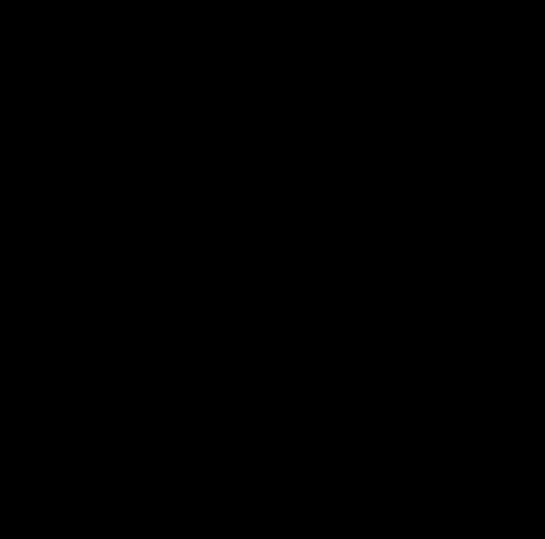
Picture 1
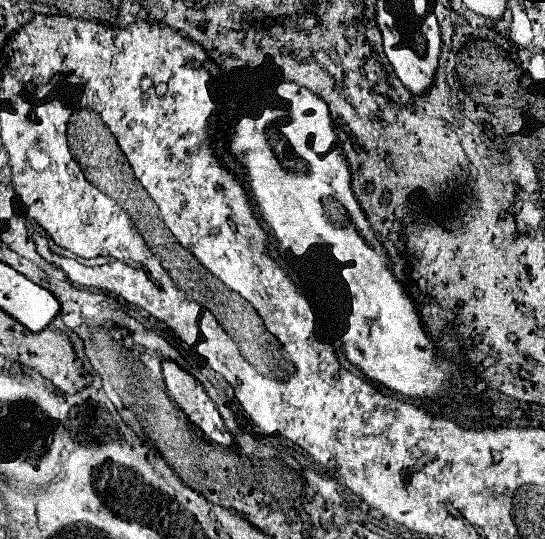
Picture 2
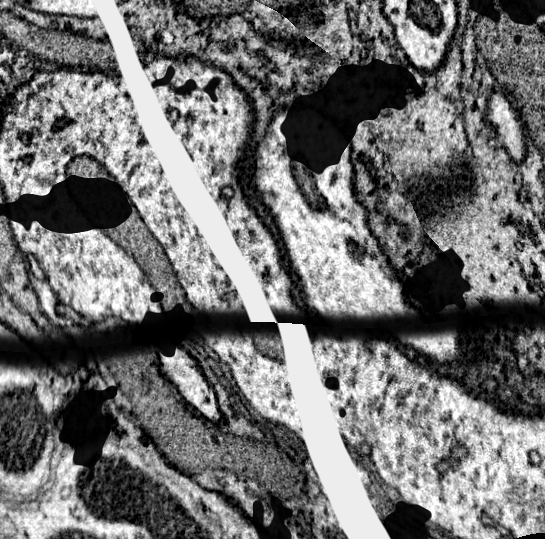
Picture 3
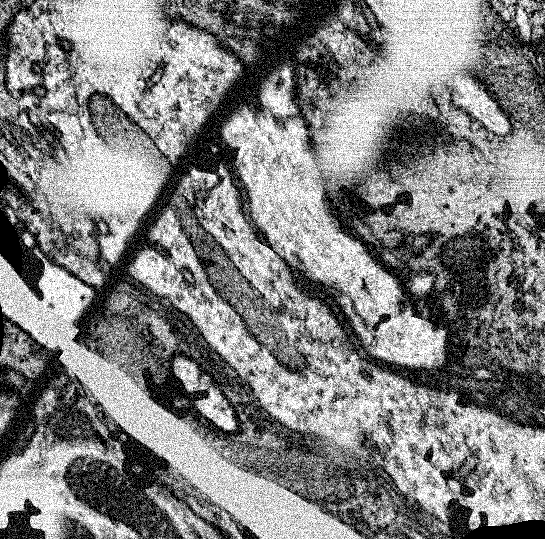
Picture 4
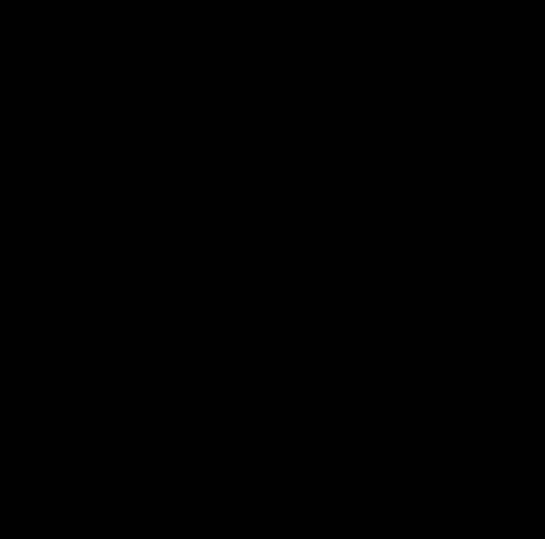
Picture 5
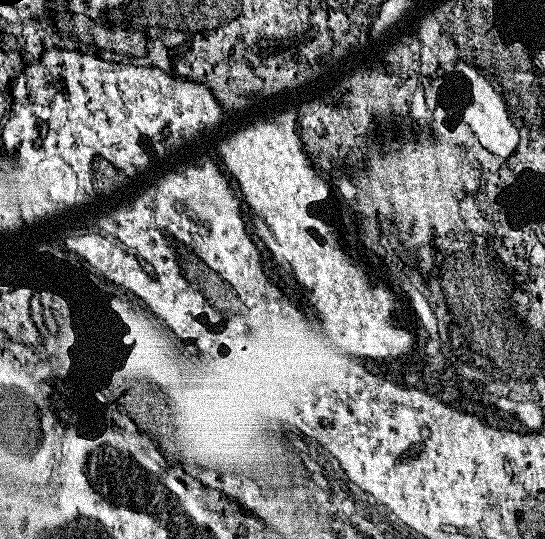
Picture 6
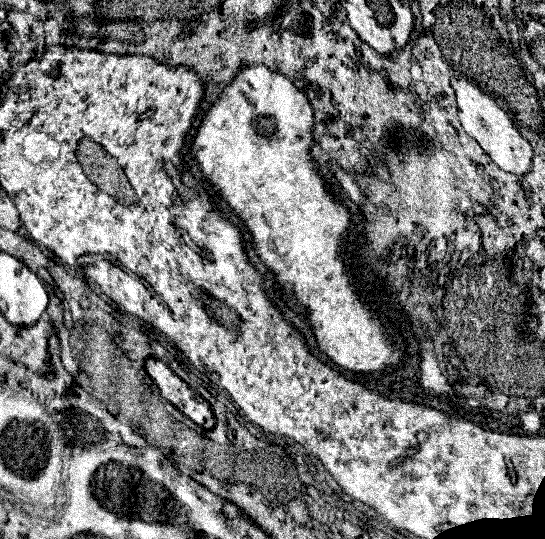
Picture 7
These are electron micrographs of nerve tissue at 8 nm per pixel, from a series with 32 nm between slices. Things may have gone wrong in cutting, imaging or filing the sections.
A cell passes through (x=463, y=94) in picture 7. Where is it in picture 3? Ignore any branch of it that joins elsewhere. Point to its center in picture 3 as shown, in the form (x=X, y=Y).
(x=499, y=113)

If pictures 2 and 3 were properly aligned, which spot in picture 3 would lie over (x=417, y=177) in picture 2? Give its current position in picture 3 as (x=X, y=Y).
(x=417, y=176)

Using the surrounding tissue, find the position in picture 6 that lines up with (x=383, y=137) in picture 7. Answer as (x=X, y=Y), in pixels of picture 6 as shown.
(x=364, y=116)

